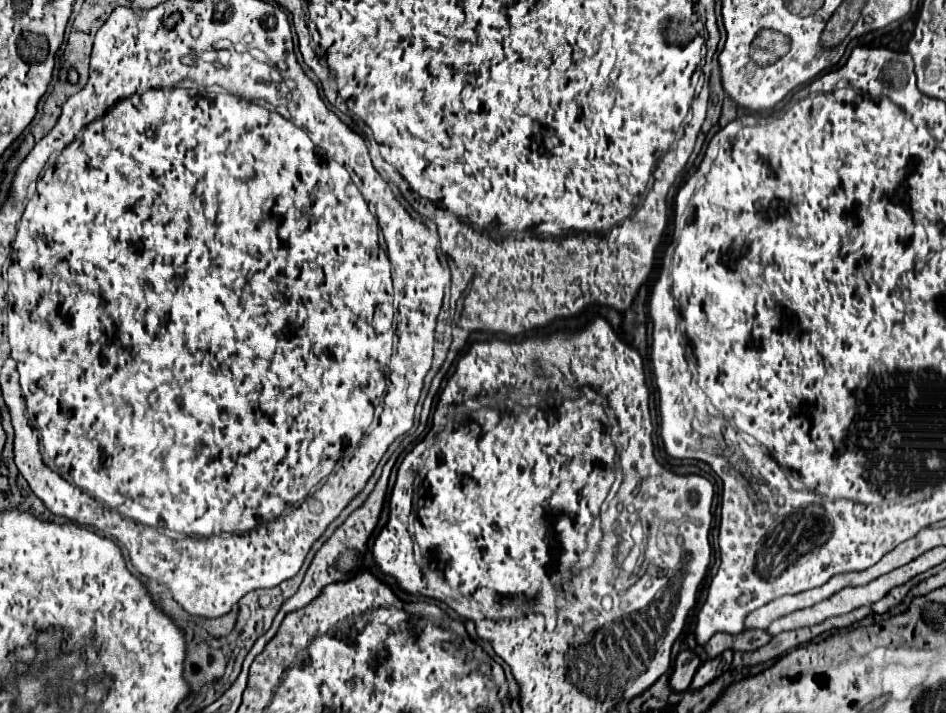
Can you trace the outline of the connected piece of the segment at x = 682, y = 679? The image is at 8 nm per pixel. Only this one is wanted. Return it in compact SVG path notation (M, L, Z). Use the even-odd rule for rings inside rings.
M688 649L682 651L676 657L672 675L668 679L668 685L672 687L672 691L686 691L692 683L692 677L694 677L698 665L700 665L700 659L692 651L688 651Z

